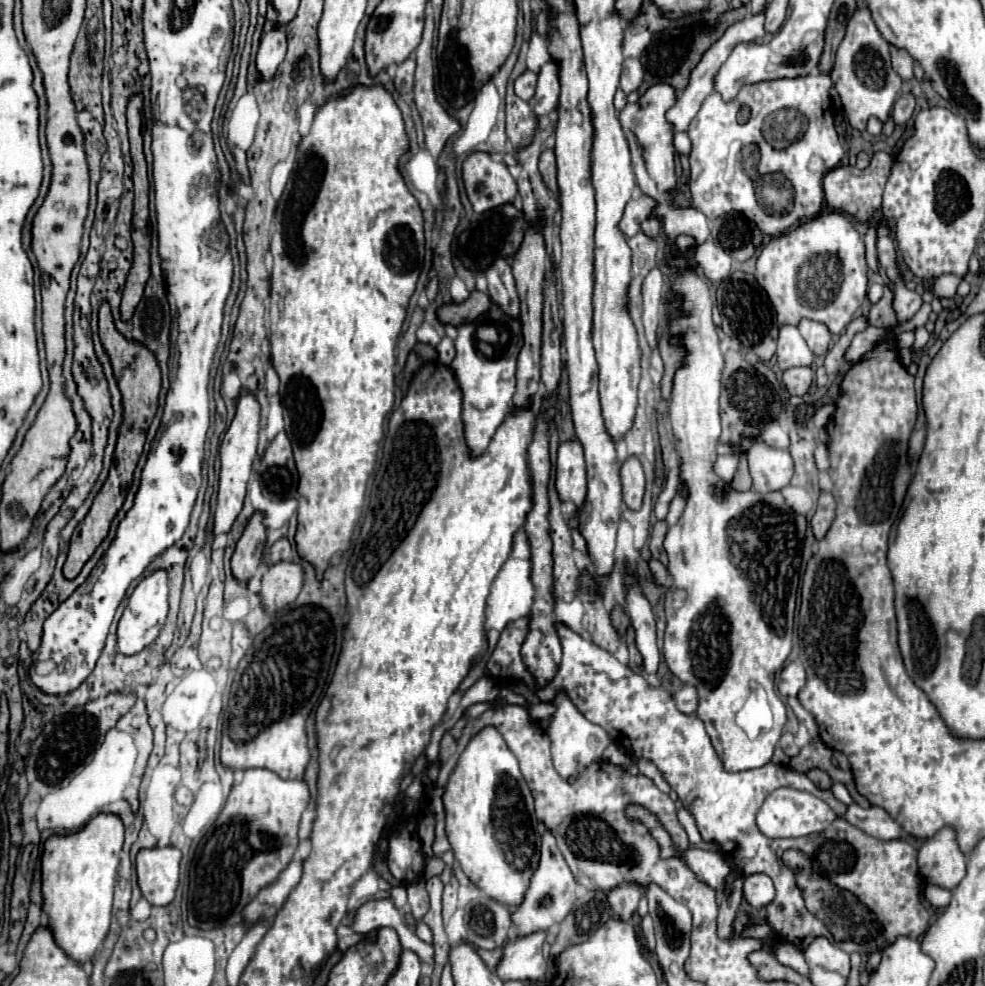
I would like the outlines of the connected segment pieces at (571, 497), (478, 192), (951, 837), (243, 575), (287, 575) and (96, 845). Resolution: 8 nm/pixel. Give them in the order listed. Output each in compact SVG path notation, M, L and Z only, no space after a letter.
M565 441L559 445L555 473L557 473L555 487L559 499L563 503L571 501L573 505L581 507L587 493L587 479L585 479L583 447L579 441Z
M471 153L463 161L463 181L477 213L511 203L517 195L517 183L507 165L493 161L489 153Z
M951 827L937 831L919 849L919 871L927 883L955 889L967 873L965 865L965 853L961 853L957 833Z
M255 513L247 523L243 537L239 539L237 549L231 557L231 569L239 581L251 579L253 573L257 571L265 539L267 539L267 527L263 525L263 513Z
M279 561L265 571L259 593L265 611L273 615L287 603L295 601L301 589L303 589L303 567L299 563Z
M99 813L81 831L69 835L51 835L43 847L43 907L49 913L49 929L59 947L69 951L77 963L93 957L111 923L111 901L117 881L119 855L125 827L119 815Z

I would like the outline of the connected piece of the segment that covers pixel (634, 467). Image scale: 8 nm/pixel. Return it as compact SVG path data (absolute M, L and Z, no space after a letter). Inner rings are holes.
M629 457L621 465L621 485L623 485L623 501L629 509L641 509L643 493L645 493L645 475L637 457Z

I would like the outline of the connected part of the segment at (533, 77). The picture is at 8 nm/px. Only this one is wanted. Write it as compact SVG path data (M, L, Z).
M525 71L523 75L519 75L515 79L515 93L517 97L521 97L523 101L529 101L535 93L535 83L537 83L537 73L533 71Z

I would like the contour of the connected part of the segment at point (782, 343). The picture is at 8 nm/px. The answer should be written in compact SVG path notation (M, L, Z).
M783 325L779 329L777 363L779 363L779 369L783 369L783 371L789 367L813 363L813 353L809 351L805 339L801 337L801 333L795 325Z

